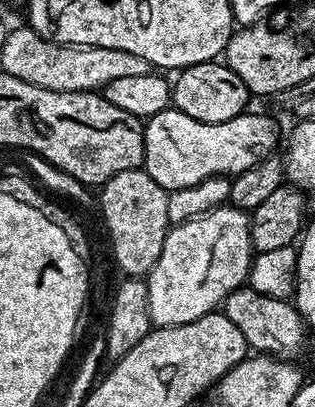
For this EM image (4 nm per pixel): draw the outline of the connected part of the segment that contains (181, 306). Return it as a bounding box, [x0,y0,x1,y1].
[145,204,255,328]

